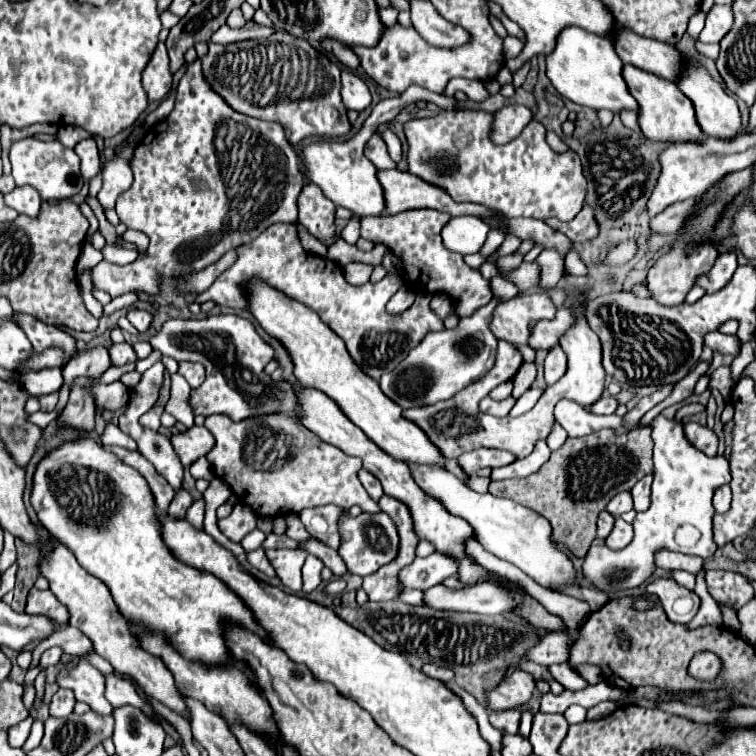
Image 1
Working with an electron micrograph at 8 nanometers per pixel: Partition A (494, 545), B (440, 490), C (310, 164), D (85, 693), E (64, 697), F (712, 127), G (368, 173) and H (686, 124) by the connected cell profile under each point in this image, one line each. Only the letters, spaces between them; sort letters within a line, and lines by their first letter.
A B
C G
D
E
F
H

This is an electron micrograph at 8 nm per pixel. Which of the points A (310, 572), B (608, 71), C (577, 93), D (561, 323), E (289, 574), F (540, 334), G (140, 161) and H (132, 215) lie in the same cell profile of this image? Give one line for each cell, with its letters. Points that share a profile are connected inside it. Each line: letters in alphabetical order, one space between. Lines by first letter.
A
B C
D F
E
G H

